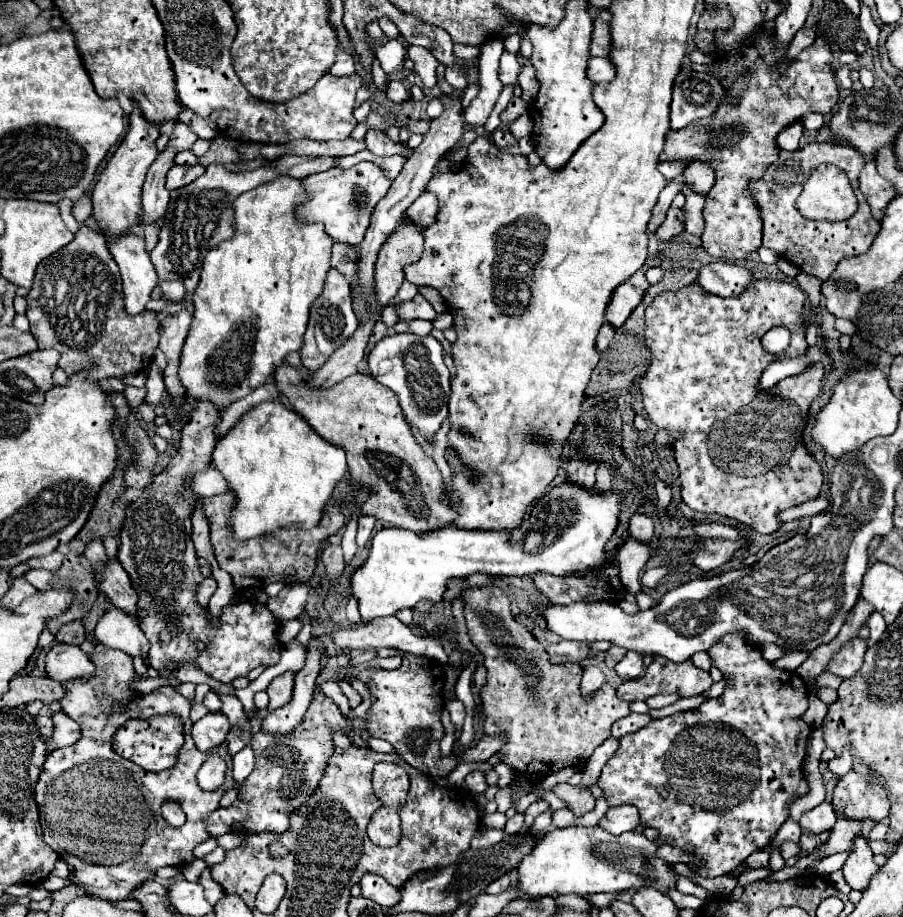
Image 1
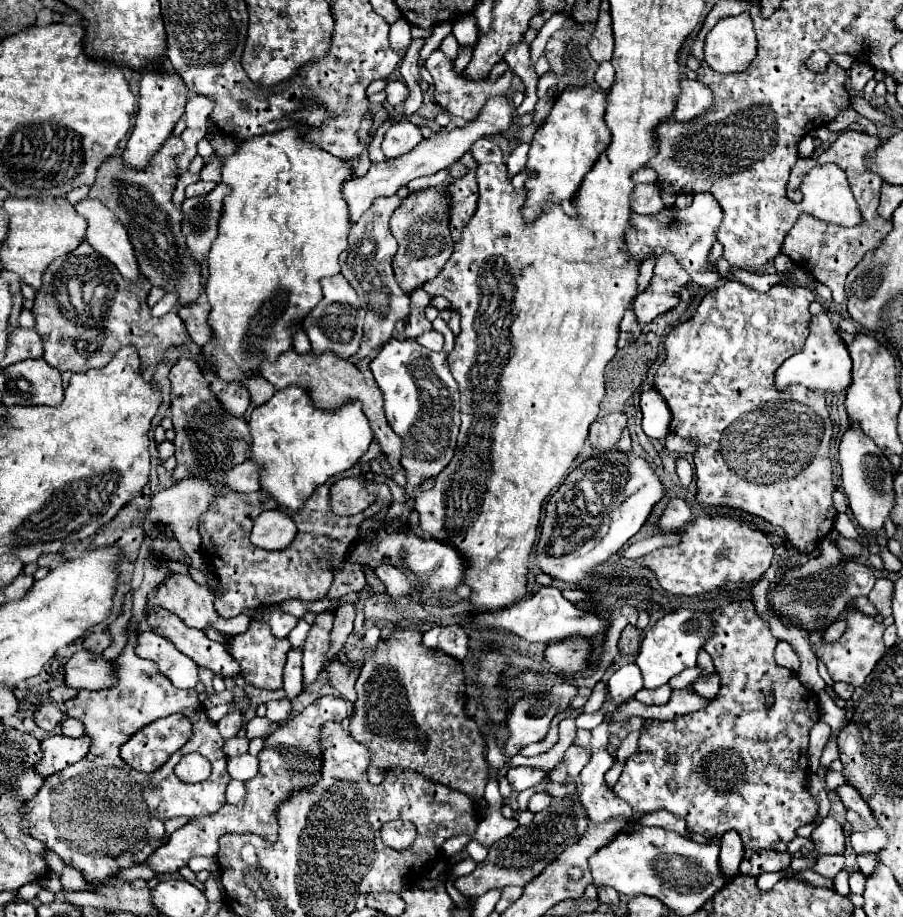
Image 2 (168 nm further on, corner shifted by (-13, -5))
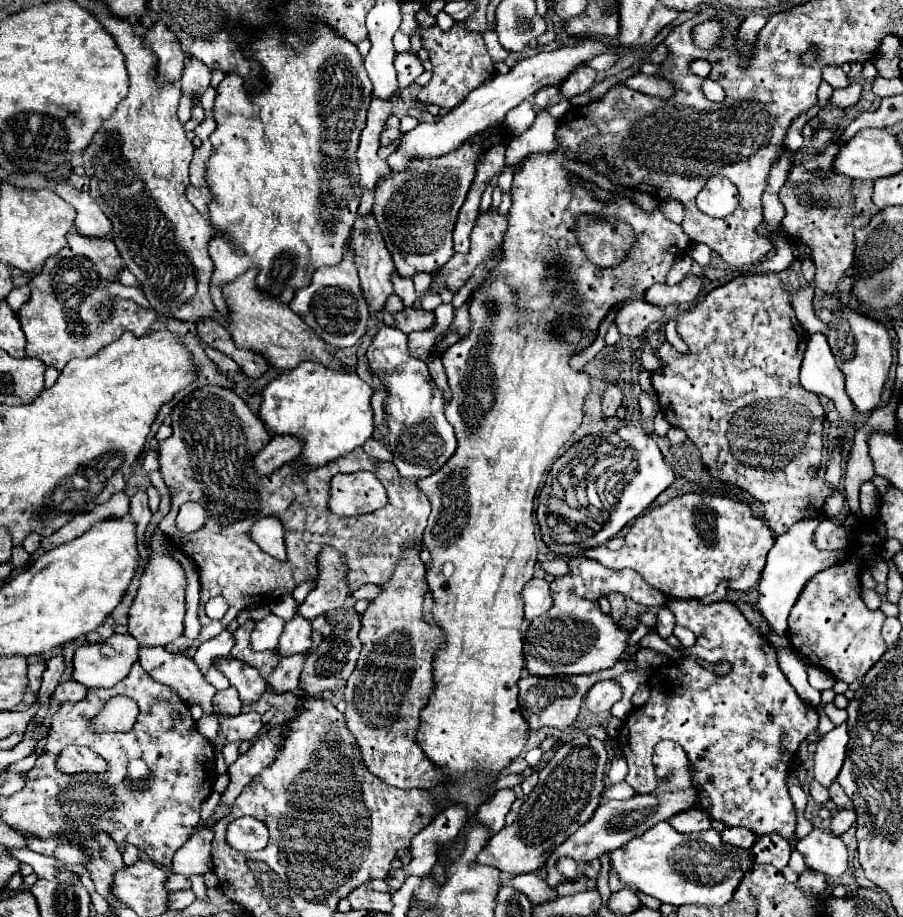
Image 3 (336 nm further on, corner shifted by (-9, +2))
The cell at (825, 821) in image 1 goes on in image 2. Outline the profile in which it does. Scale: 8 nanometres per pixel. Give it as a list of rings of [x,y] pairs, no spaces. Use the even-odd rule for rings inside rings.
[[[833,815],[825,817],[813,831],[811,835],[813,843],[817,845],[817,851],[823,853],[843,853],[845,849],[845,835],[843,827],[835,821]]]

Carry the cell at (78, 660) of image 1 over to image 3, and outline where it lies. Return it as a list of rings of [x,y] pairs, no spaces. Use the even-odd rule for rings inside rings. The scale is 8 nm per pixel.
[[[113,634],[103,644],[81,646],[73,658],[73,680],[87,688],[111,688],[131,672],[137,652],[139,644],[131,634]],[[103,646],[111,646],[115,656],[101,654]]]

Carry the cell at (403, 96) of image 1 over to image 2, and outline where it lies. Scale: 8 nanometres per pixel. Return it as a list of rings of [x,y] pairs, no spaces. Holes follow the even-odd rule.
[[[391,81],[391,83],[387,83],[385,93],[387,93],[387,103],[389,103],[391,107],[399,107],[399,105],[403,105],[403,101],[407,99],[409,89],[407,89],[407,85],[401,83],[401,81]]]

